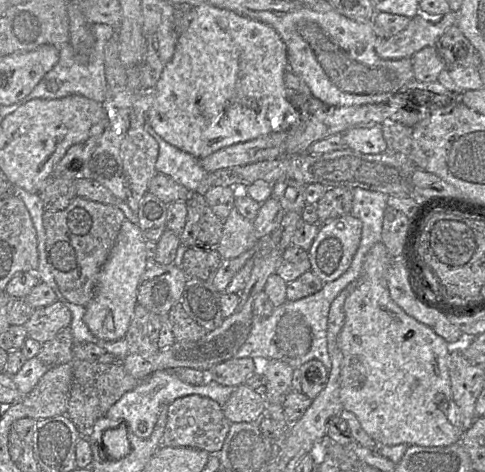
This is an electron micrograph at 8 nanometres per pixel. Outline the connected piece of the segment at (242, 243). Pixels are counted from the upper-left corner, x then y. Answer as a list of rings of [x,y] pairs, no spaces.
[[[234,207],[224,220],[222,238],[216,249],[223,260],[229,260],[253,248],[257,241],[253,221],[244,218]]]

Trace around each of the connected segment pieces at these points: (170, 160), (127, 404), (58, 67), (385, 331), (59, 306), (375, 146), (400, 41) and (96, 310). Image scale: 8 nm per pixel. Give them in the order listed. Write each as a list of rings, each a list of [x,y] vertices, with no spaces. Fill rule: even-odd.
[[[145,123],[144,128],[159,145],[159,155],[155,165],[157,174],[171,177],[191,193],[201,191],[203,180],[207,177],[208,172],[201,167],[199,159],[167,143],[149,123]]]
[[[158,370],[140,381],[136,388],[125,393],[110,407],[105,416],[109,419],[123,420],[135,436],[147,438],[153,432],[164,405],[170,405],[177,398],[184,396],[200,395],[216,401],[223,407],[234,390],[235,387],[224,386],[210,379],[202,385],[191,385],[181,381],[175,370]]]
[[[90,24],[95,38],[94,46],[88,57],[75,53],[70,43],[65,44],[60,50],[60,56],[55,66],[45,74],[38,85],[25,97],[29,101],[39,99],[58,99],[65,96],[78,94],[97,102],[106,100],[107,80],[104,64],[104,46],[112,38],[117,37],[115,27],[108,24]]]
[[[381,241],[376,243],[365,257],[360,277],[356,280],[356,289],[345,301],[345,321],[338,338],[338,345],[343,354],[340,401],[345,410],[356,416],[362,429],[377,445],[450,446],[459,443],[463,435],[463,431],[453,425],[443,411],[447,410],[447,403],[453,400],[449,375],[449,357],[453,346],[430,327],[409,316],[392,300],[387,281],[393,260],[398,259],[390,257]],[[443,400],[447,405],[441,409],[438,402]]]
[[[56,301],[49,306],[34,309],[23,326],[29,338],[44,344],[69,327],[71,321],[71,311],[63,303]]]
[[[379,125],[352,127],[342,135],[347,148],[356,152],[374,155],[388,151],[381,126]]]
[[[458,13],[429,18],[418,14],[408,26],[388,39],[382,39],[376,46],[376,54],[384,60],[411,58],[425,47],[435,46],[447,29],[457,24]]]
[[[125,219],[102,268],[95,294],[86,306],[83,319],[95,337],[105,341],[125,338],[137,304],[140,278],[150,265],[145,245],[146,239],[140,227]]]

